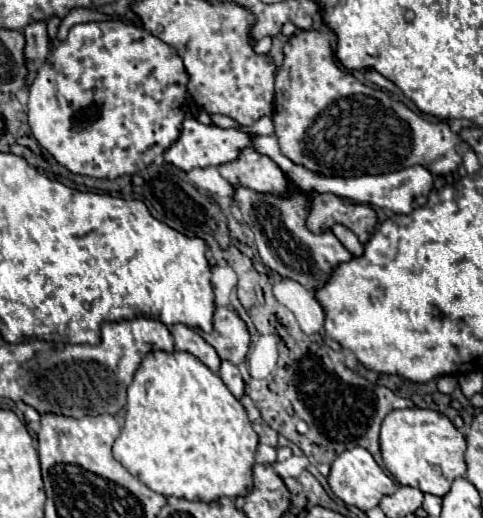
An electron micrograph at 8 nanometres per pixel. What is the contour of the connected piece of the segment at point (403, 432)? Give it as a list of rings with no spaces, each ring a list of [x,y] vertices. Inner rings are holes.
[[[398,409],[386,415],[380,429],[380,451],[386,469],[402,485],[418,487],[424,493],[444,497],[456,477],[466,475],[464,461],[466,441],[464,435],[452,425],[452,421],[430,409]]]

